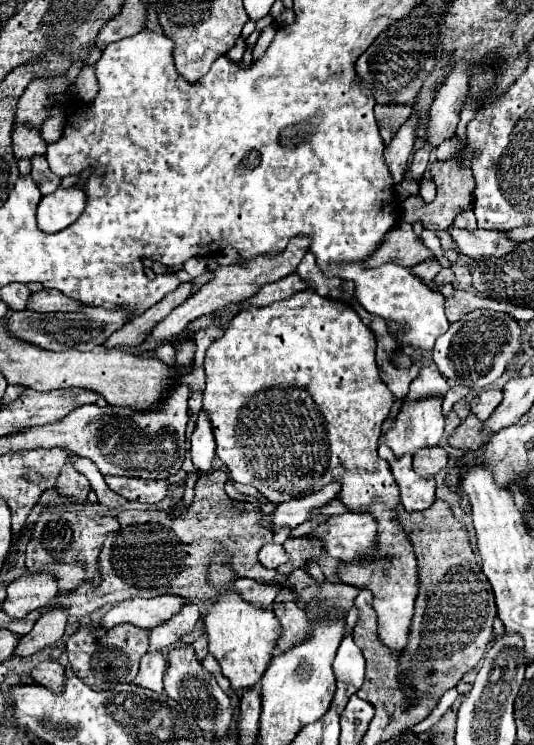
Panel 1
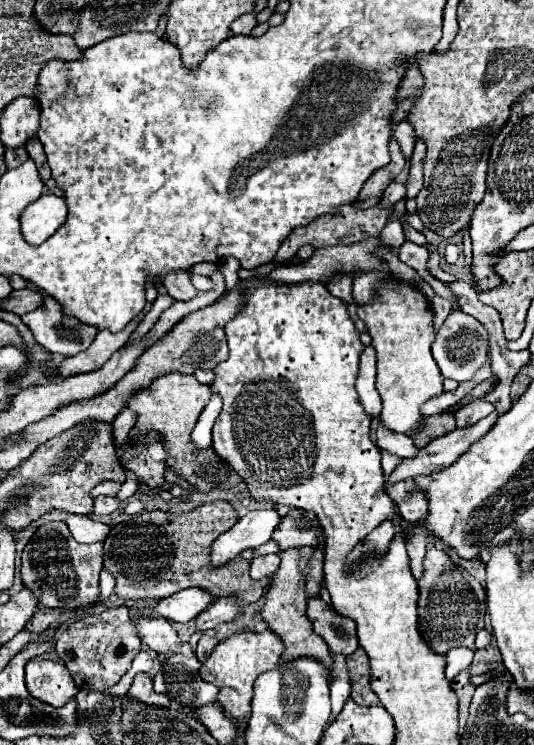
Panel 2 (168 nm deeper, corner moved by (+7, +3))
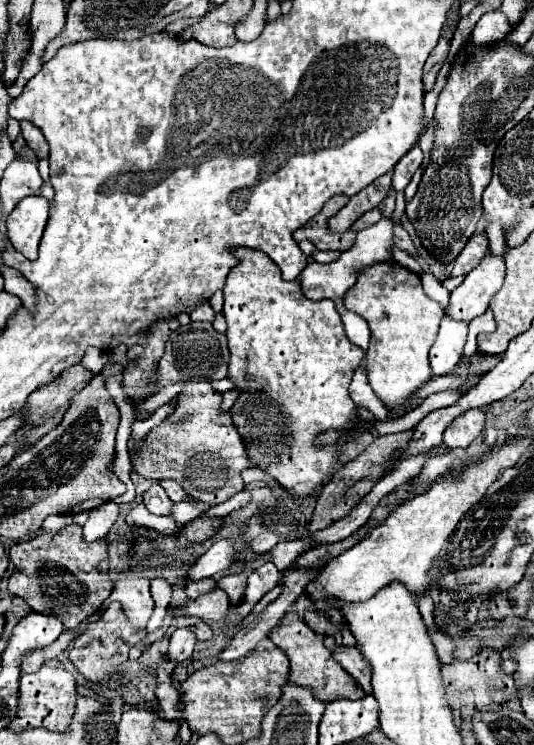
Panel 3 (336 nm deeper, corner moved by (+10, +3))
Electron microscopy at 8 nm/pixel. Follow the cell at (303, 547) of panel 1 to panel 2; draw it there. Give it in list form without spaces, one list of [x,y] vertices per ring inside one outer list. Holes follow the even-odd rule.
[[[284,550],[280,552],[281,563],[276,571],[272,588],[266,594],[266,604],[262,610],[262,618],[268,624],[268,628],[280,636],[280,640],[284,642],[284,654],[282,654],[282,662],[290,662],[296,658],[312,658],[312,660],[320,660],[320,664],[328,670],[332,670],[332,662],[334,656],[328,650],[326,642],[314,634],[312,630],[312,622],[306,616],[306,594],[305,594],[305,578],[299,566],[300,554],[296,550]]]

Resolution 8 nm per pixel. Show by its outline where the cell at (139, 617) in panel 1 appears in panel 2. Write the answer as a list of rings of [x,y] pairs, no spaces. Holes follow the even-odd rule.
[[[186,588],[170,598],[156,602],[156,606],[148,606],[148,608],[152,608],[154,616],[160,616],[172,622],[190,622],[200,612],[204,612],[212,604],[212,600],[214,598],[212,594],[208,594],[208,590]]]

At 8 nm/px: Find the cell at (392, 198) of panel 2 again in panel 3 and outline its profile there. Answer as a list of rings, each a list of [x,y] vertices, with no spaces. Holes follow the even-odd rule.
[[[373,208],[373,210],[365,212],[365,214],[363,214],[355,224],[353,224],[353,228],[355,228],[355,230],[363,230],[363,228],[375,224],[379,218],[381,218],[381,210],[379,210],[379,208]]]

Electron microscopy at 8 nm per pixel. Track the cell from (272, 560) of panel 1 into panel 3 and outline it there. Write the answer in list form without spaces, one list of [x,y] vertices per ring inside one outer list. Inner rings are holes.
[[[265,562],[261,568],[253,570],[247,578],[247,588],[245,588],[245,602],[241,604],[239,616],[247,616],[251,612],[251,606],[257,604],[263,594],[267,594],[269,590],[275,588],[275,584],[279,582],[279,570],[273,562]]]

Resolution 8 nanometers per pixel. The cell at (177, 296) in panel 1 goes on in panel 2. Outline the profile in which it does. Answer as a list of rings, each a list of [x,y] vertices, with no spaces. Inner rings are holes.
[[[144,312],[138,318],[134,318],[122,332],[116,332],[116,334],[112,334],[108,330],[98,332],[88,350],[84,350],[84,352],[80,352],[80,354],[76,354],[72,358],[64,358],[60,362],[58,376],[60,378],[72,378],[72,376],[86,374],[86,372],[92,372],[92,370],[102,368],[108,362],[108,358],[114,352],[118,352],[128,342],[130,334],[134,332],[134,328],[138,326],[138,322],[140,322],[142,316],[144,316]]]

